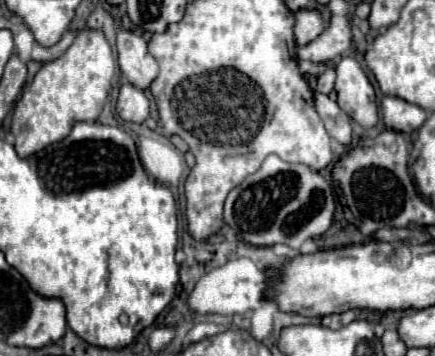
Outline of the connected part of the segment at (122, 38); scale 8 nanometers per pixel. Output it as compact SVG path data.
M119 29L117 49L121 73L135 89L147 91L159 73L157 61L147 51L147 41L141 35L135 35L133 31Z

